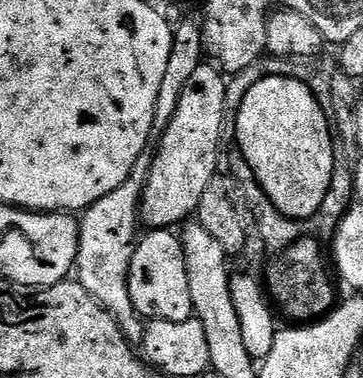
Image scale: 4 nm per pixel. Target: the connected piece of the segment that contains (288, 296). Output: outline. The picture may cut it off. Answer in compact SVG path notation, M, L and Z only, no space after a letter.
M299 238L293 244L285 245L281 251L282 253L267 266L266 276L264 275L264 288L271 305L281 315L283 312L290 322L314 322L327 315L336 304L335 281L332 279L327 257L326 260L322 257L321 246L314 240Z

